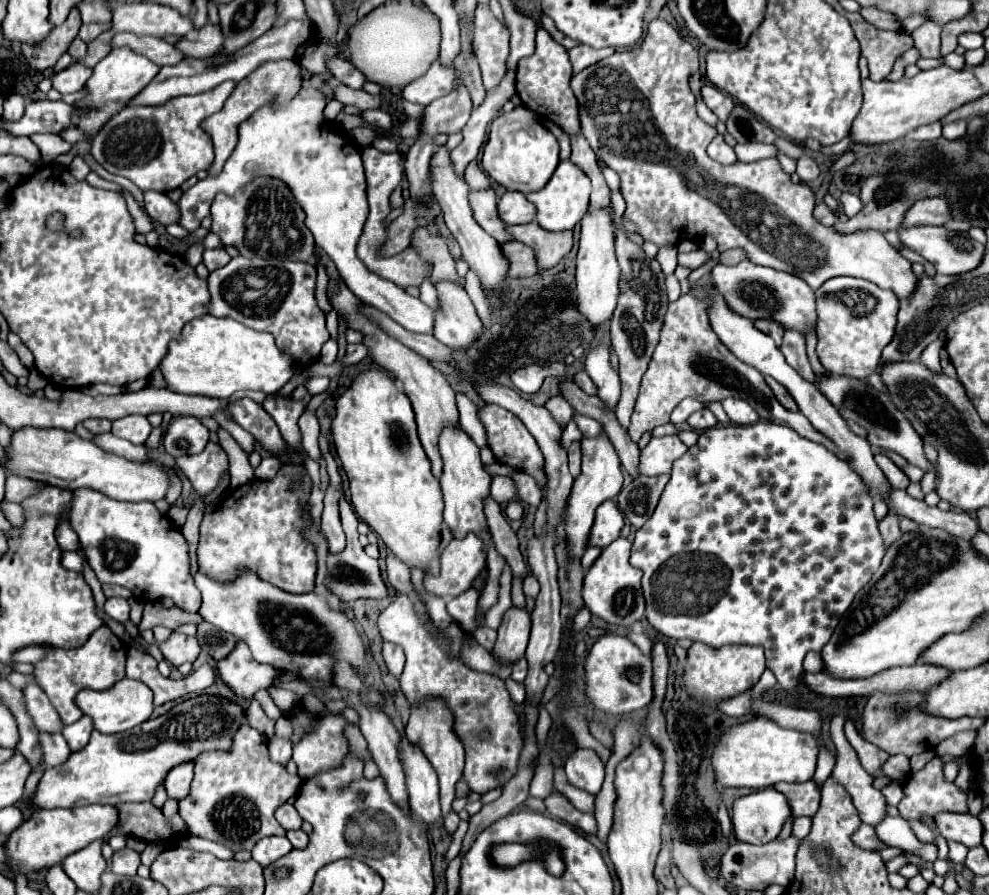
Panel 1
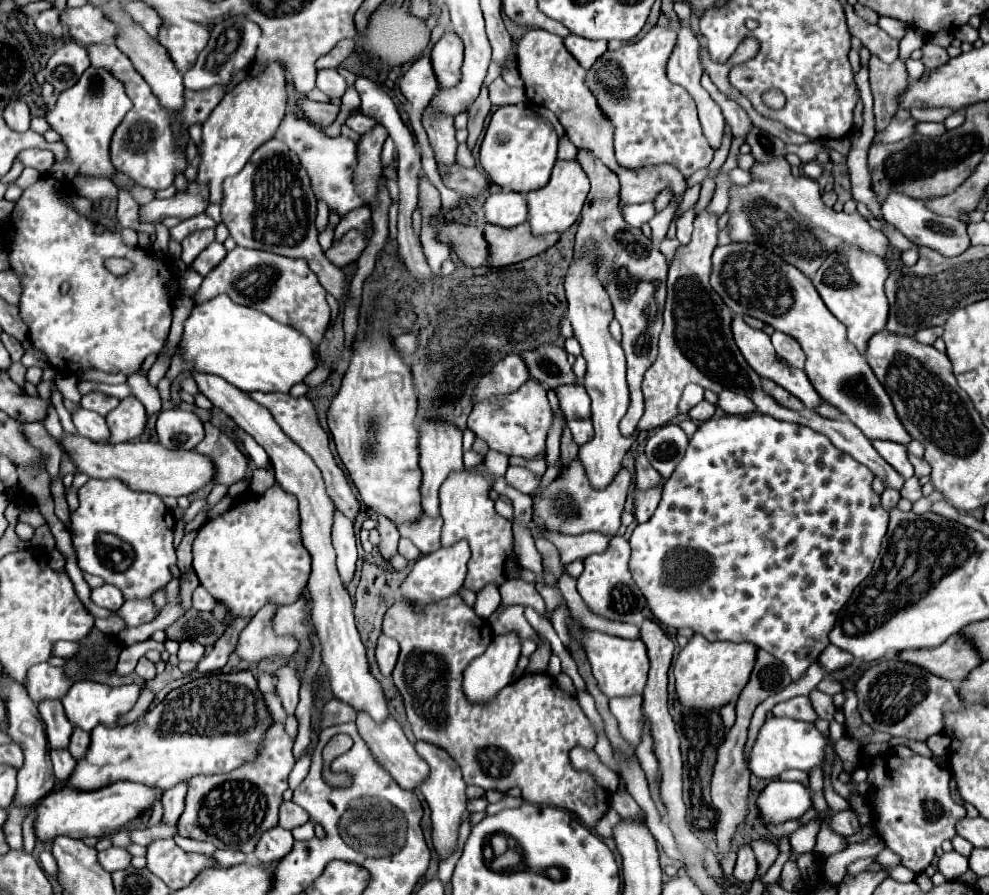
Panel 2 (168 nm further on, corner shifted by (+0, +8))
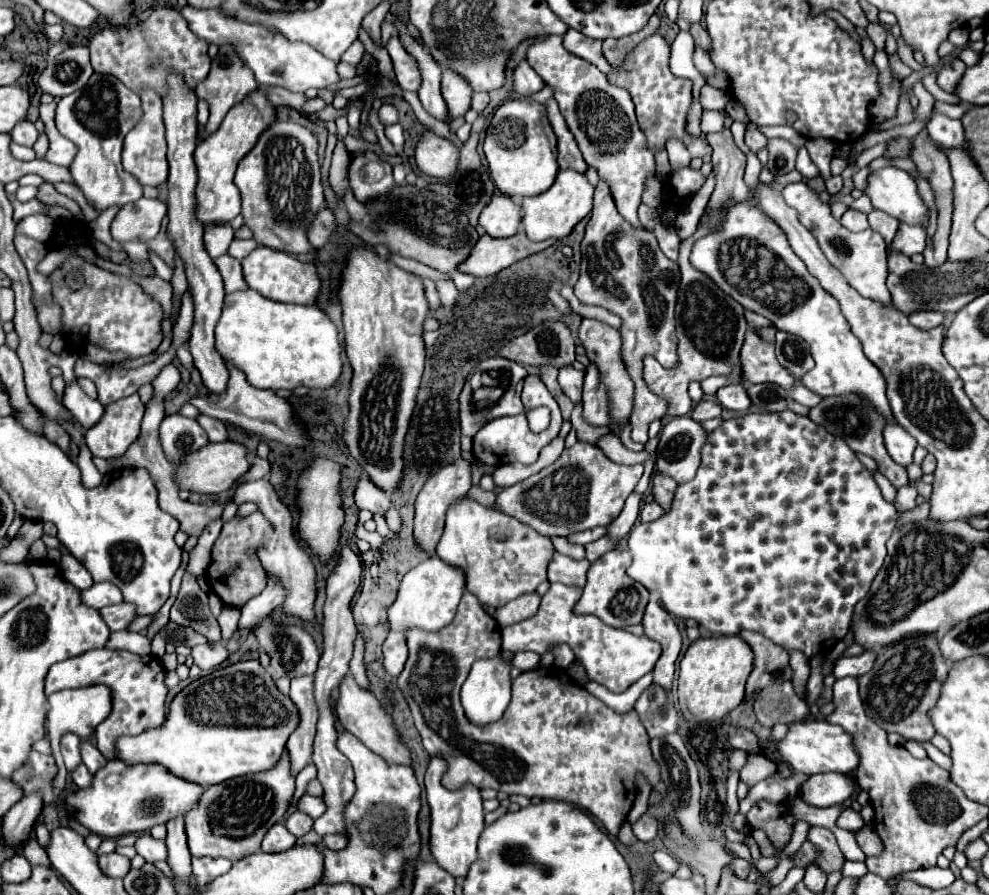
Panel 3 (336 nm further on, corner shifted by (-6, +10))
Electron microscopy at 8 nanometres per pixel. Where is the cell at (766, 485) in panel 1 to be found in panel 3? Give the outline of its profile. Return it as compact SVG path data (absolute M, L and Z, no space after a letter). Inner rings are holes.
M753 412L741 418L725 420L717 430L707 434L707 444L701 448L701 466L693 480L679 484L671 502L671 508L653 522L639 522L629 534L629 550L633 564L627 568L627 574L641 582L649 592L657 592L663 608L677 618L693 618L699 626L707 628L713 634L739 634L741 630L751 628L761 632L775 644L781 644L785 650L801 650L807 658L813 658L819 652L831 650L839 640L849 632L849 622L853 606L869 592L873 578L877 576L883 558L887 554L885 544L893 534L897 524L897 510L893 504L885 502L879 492L879 486L873 480L873 474L857 460L855 452L847 444L823 432L809 416L799 416L795 412Z

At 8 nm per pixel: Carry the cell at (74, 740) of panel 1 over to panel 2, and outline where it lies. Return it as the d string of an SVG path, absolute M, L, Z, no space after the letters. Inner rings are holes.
M73 728L73 736L71 736L71 742L69 742L69 752L71 752L71 756L73 756L75 760L83 760L83 758L85 758L85 752L87 752L87 748L89 748L89 742L91 742L89 732Z

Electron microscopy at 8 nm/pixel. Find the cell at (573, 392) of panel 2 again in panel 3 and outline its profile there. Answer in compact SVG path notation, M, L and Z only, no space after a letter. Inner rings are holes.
M567 366L567 368L561 368L561 370L559 370L559 386L561 386L563 394L565 394L573 404L579 404L579 402L581 402L583 378L585 378L585 372L575 370L573 366Z

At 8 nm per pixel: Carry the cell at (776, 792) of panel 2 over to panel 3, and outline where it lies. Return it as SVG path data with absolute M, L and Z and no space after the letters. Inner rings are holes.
M815 774L799 786L799 798L811 806L827 808L839 802L847 802L849 796L853 794L853 788L855 780L849 780L845 774Z

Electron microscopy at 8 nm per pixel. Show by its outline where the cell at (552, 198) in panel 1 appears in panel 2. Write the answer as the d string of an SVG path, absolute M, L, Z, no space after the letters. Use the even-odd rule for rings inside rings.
M557 160L553 166L551 180L547 186L527 192L527 210L529 210L529 224L531 224L531 234L549 234L549 232L565 232L581 214L583 202L589 192L589 180L585 172L581 170L579 162L567 162L567 160Z

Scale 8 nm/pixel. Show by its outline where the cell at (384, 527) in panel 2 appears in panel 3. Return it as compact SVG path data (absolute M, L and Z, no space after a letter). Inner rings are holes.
M363 476L357 482L357 490L355 490L355 504L359 508L365 508L373 514L381 514L385 516L387 510L391 508L391 500L385 492L381 492L367 476Z

